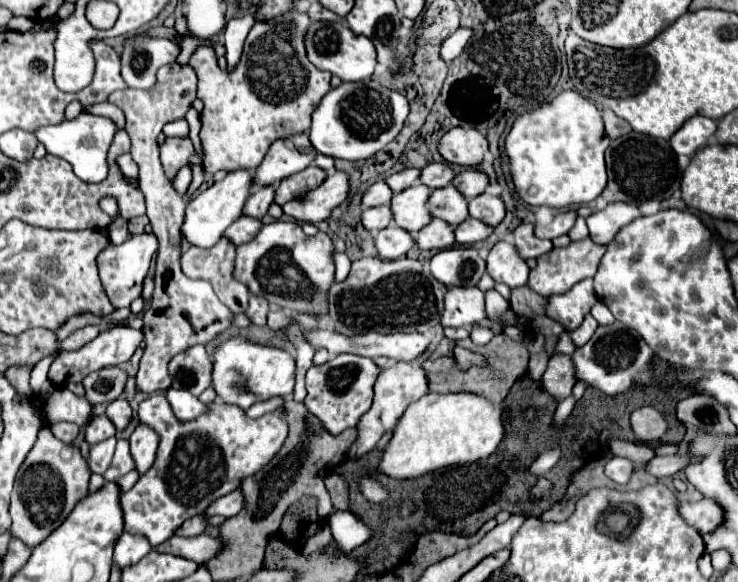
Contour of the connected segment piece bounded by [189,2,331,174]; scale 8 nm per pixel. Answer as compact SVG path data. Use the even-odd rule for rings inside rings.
M295 2L295 10L291 14L281 14L279 18L271 18L271 22L257 22L243 46L243 54L235 70L221 70L217 64L217 56L213 48L197 48L195 54L191 56L189 64L197 70L199 78L199 88L197 88L197 98L203 100L205 108L201 112L201 148L203 148L203 170L205 174L215 174L217 170L237 170L237 168L247 168L255 170L269 146L285 136L305 132L311 126L311 114L315 112L315 106L323 100L323 96L331 90L329 80L331 74L317 70L305 50L305 32L311 24L309 14Z

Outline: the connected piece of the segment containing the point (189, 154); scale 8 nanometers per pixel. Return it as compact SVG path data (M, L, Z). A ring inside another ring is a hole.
M187 136L185 138L167 138L159 146L159 152L161 152L161 164L163 164L167 178L173 178L177 174L177 170L189 162L195 162L195 164L201 162L193 148L193 142L189 142Z

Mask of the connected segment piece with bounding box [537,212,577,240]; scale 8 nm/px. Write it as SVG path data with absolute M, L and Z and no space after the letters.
M563 212L563 214L555 216L555 220L549 226L537 228L537 236L539 238L549 238L549 240L553 240L557 236L563 236L563 234L567 234L573 228L575 218L577 218L575 212Z

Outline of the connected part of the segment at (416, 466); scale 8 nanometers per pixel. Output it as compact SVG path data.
M429 392L409 404L395 426L395 434L383 452L379 470L391 478L417 478L437 468L473 464L491 456L505 436L505 406L495 406L481 394Z

